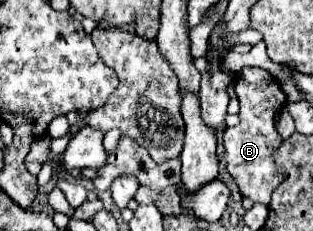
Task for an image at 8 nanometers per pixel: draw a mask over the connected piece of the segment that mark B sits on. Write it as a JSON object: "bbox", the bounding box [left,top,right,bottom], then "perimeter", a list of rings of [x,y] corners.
{"bbox":[223,67,287,205],"perimeter":[[[243,67],[235,79],[235,93],[241,103],[239,125],[229,127],[223,133],[223,161],[231,177],[235,179],[243,197],[249,197],[255,203],[269,205],[273,189],[281,183],[281,173],[273,167],[273,151],[281,145],[281,135],[275,129],[275,117],[287,103],[287,95],[281,91],[279,83],[271,77],[269,71],[261,67]]]}

